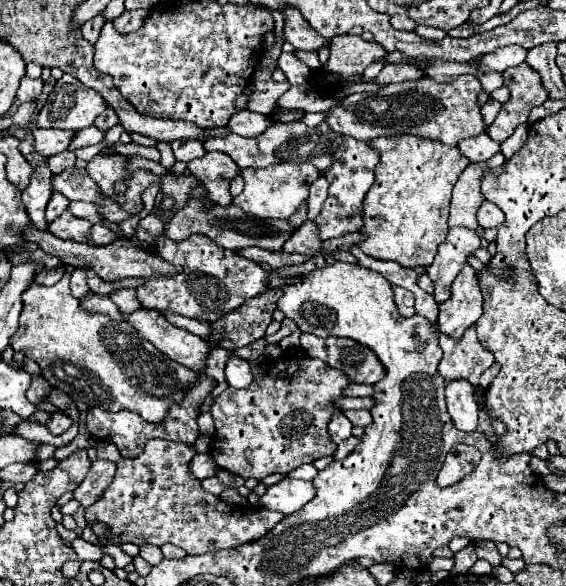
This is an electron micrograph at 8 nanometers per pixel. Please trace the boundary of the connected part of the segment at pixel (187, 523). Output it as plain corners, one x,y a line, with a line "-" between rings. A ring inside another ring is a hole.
154,438
144,446
144,452
140,456
122,458
116,464
118,470
114,482
104,490
96,504
86,508
88,526
94,520
106,522
110,526
108,542
112,544
132,542
138,546
162,546
170,542
184,548
188,554
206,554
254,542
282,520
282,514
266,508
234,508
222,504
218,496
202,490
200,480
196,480
188,470
194,454
194,448
188,444
-
146,464
148,468
156,468
162,472
146,472

